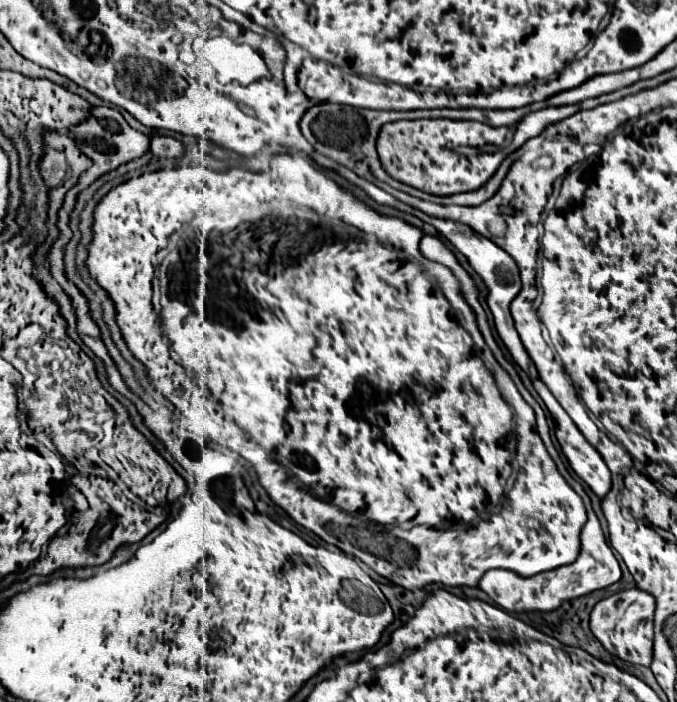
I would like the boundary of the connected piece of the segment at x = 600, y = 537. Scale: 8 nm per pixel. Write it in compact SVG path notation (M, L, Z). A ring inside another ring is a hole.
M544 444L544 446L546 446L546 450L548 450L550 456L554 458L558 471L573 487L574 491L581 496L586 512L588 512L588 522L584 524L582 536L580 536L582 538L582 550L580 550L580 556L578 556L578 560L574 564L568 564L566 568L558 568L554 572L544 572L544 574L538 574L538 576L532 576L530 580L526 580L522 576L514 576L514 572L488 570L480 578L478 588L484 590L506 612L534 612L534 610L538 610L538 612L552 612L552 610L556 610L566 600L574 600L574 598L584 596L588 592L594 592L594 590L602 590L602 588L612 586L622 576L620 566L618 566L618 560L614 558L612 548L606 544L604 532L602 532L600 522L598 522L598 518L594 514L588 494L586 494L579 482L577 484L573 482L570 473L559 463L562 462L562 458L560 458L558 450L556 448L550 448L554 444Z

